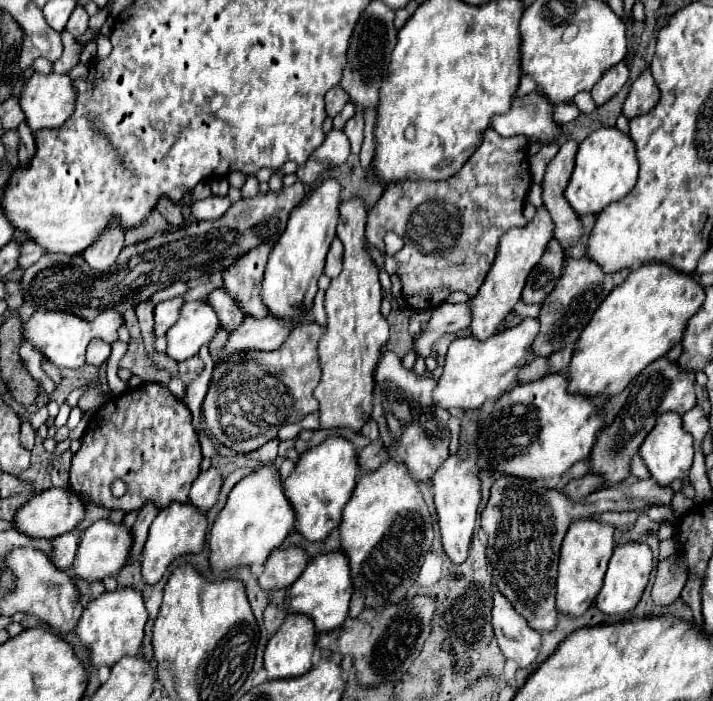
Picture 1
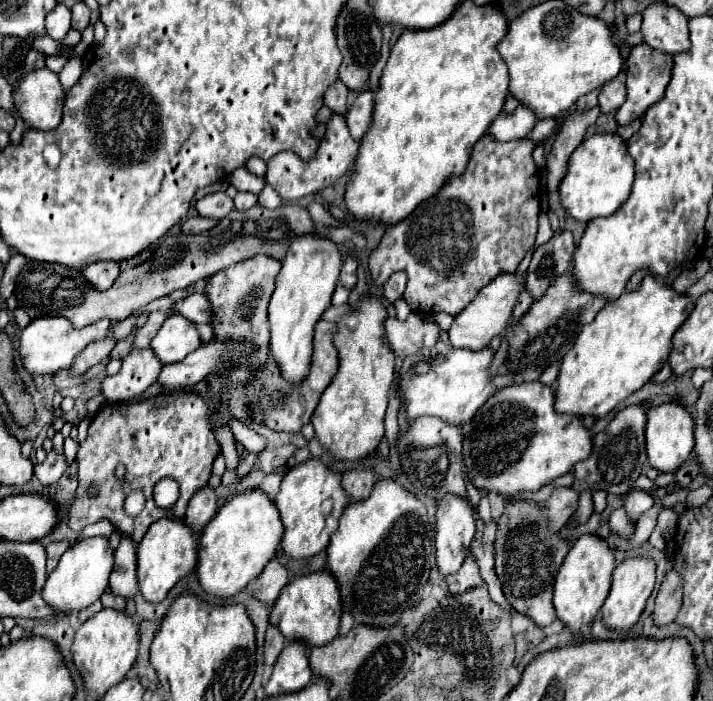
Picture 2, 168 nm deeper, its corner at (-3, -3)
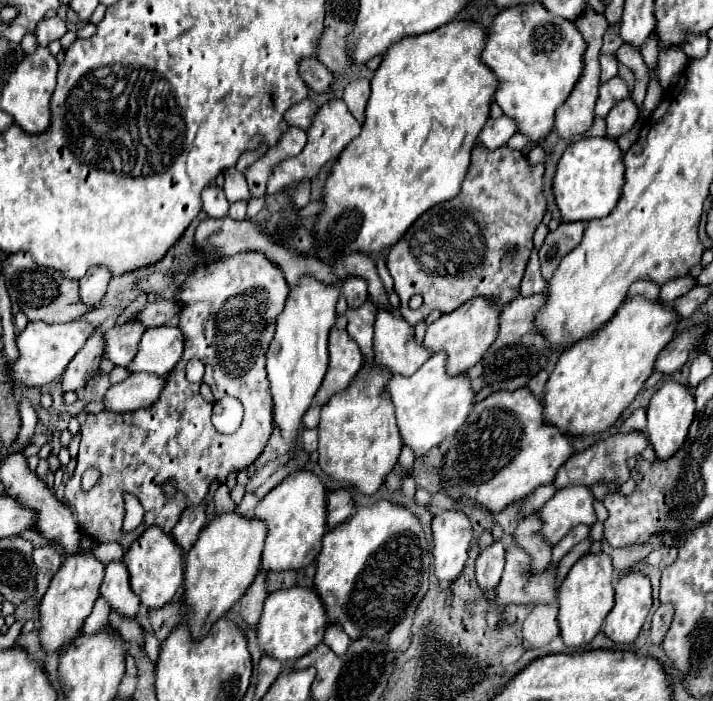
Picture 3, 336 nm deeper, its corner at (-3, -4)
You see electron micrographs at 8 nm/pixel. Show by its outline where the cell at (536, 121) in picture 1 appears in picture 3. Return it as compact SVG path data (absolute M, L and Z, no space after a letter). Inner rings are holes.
M502 116L498 120L490 120L480 136L478 136L478 142L482 142L486 148L500 148L504 146L512 136L516 134L516 122L512 122L512 118L508 116Z

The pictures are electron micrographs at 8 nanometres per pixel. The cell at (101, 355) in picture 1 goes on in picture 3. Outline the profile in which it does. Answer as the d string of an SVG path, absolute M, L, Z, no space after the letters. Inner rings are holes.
M96 330L64 370L60 378L64 392L84 388L84 384L98 372L102 360L102 348L104 348L104 334Z

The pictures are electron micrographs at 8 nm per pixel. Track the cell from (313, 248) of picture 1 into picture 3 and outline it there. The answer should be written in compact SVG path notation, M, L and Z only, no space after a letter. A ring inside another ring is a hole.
M304 274L296 286L290 288L284 310L278 314L276 320L276 332L270 342L268 354L266 354L266 370L268 370L268 380L270 380L270 392L274 398L274 422L280 426L282 436L286 442L292 442L296 434L302 428L302 416L308 410L322 378L328 368L328 332L332 324L336 322L336 302L340 296L340 286L324 286L324 282L316 282L314 276Z

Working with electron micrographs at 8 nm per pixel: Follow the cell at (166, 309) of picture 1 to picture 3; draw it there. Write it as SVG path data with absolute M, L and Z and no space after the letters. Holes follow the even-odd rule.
M130 322L122 328L110 328L104 334L106 358L116 366L128 366L128 362L132 362L132 358L136 356L142 334L144 326L140 326L140 322Z

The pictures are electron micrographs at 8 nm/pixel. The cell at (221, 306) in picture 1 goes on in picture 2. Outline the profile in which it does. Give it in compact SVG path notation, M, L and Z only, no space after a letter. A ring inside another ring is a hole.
M192 293L192 295L176 301L172 307L172 313L182 315L182 317L196 321L196 323L210 323L212 321L212 307L208 305L206 295L200 295L200 293Z

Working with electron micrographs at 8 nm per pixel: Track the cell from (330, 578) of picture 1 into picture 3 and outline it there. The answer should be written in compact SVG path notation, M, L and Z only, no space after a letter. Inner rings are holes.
M292 586L286 590L276 590L266 598L264 612L260 616L256 630L262 650L280 662L288 662L316 648L324 638L326 626L328 620L324 618L324 606L320 606L320 600L316 598L316 594L312 594L312 588Z

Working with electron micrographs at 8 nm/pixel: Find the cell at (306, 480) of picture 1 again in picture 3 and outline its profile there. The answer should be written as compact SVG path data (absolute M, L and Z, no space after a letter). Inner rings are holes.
M296 470L260 500L260 504L254 508L254 518L268 524L268 536L262 554L264 570L296 570L316 560L322 536L328 530L324 498L328 498L328 490L322 480L310 470Z

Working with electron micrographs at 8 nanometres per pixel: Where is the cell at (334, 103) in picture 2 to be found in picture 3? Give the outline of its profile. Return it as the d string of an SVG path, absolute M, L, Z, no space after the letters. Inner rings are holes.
M304 60L300 64L300 76L306 82L306 86L318 94L326 94L332 90L334 76L324 68L320 60Z

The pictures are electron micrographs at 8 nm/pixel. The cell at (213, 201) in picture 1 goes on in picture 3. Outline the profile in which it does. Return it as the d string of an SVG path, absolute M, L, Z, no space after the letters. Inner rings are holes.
M208 186L202 190L202 210L208 218L224 218L228 214L230 202L224 196L224 190L218 186Z

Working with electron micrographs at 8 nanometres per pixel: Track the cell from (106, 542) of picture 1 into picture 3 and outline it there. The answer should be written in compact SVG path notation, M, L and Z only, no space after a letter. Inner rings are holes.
M80 550L64 558L64 566L54 574L40 602L40 642L48 652L60 650L80 634L84 618L92 612L92 606L100 596L98 590L104 578L104 568L106 566L92 554L92 550Z

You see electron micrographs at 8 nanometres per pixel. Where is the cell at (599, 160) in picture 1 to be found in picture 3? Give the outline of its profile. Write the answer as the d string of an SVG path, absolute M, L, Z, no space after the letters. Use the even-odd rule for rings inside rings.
M582 138L566 148L558 162L558 170L554 176L554 196L556 206L562 214L564 222L588 222L594 218L608 216L622 194L624 184L624 160L622 150L612 138Z

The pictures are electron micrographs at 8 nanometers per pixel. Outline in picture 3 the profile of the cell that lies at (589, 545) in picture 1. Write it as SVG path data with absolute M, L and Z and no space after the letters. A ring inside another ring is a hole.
M588 552L570 568L570 572L566 574L566 578L558 588L558 602L560 602L558 624L560 624L560 636L566 646L574 648L588 644L600 632L604 618L614 606L612 580L614 580L614 566L610 556L604 552L600 554Z

